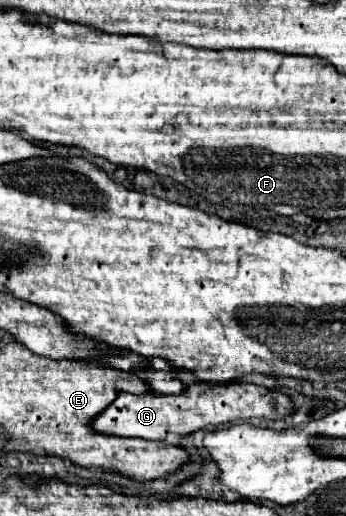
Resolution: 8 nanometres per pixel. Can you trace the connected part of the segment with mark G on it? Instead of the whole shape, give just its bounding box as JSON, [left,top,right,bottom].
[92,383,294,441]

